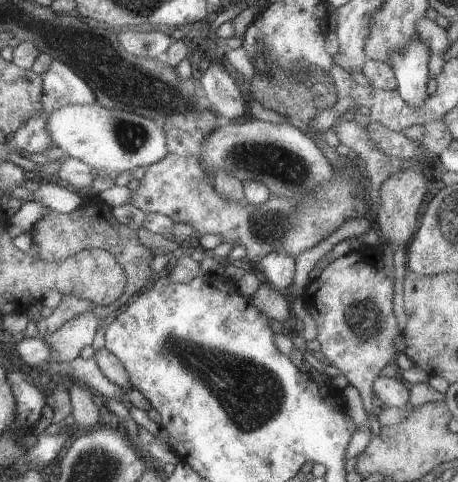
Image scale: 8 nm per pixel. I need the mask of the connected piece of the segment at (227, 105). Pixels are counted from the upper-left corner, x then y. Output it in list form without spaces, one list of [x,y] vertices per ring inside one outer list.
[[[210,60],[210,68],[197,81],[200,92],[206,94],[210,110],[216,116],[238,121],[244,112],[247,97],[242,96],[236,80],[223,61]]]

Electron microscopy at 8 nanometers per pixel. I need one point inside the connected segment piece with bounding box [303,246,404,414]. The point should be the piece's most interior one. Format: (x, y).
(352, 300)

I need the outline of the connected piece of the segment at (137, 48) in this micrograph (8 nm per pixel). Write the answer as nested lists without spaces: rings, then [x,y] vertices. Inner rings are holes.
[[[126,30],[120,32],[118,42],[126,52],[140,58],[163,59],[166,50],[172,46],[175,40],[164,32],[134,32]]]

